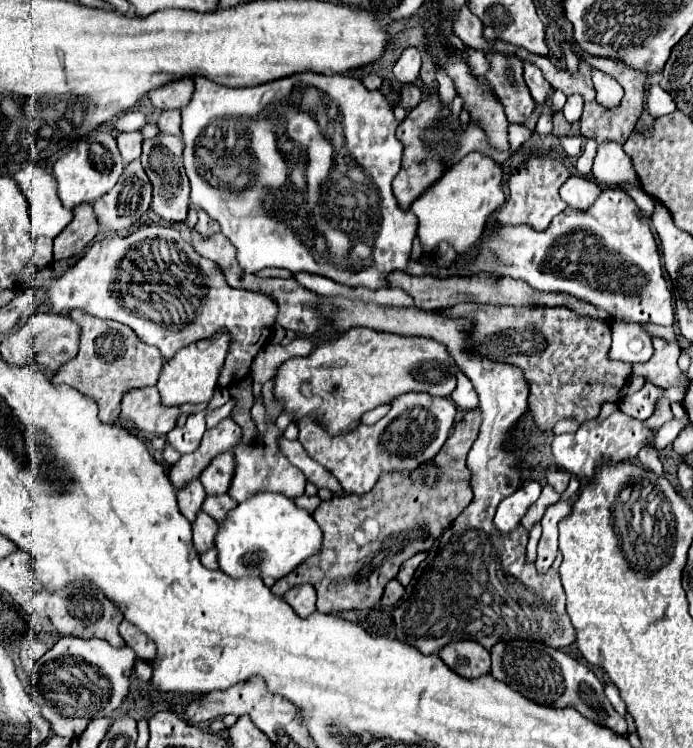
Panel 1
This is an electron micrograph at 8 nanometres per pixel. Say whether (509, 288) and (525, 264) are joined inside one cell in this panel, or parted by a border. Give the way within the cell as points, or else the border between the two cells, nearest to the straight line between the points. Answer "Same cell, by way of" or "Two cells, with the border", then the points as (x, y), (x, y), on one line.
Two cells, with the border (503, 276), (526, 281), (530, 287), (544, 293), (567, 293), (576, 297), (576, 299), (581, 299), (586, 303), (594, 305)

